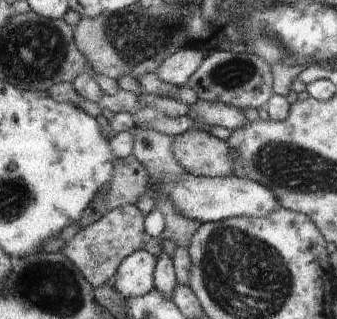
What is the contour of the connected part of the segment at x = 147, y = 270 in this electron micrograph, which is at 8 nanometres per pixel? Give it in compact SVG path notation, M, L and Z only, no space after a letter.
M137 251L122 260L112 279L114 288L126 300L149 294L154 289L153 276L156 258L145 251Z

